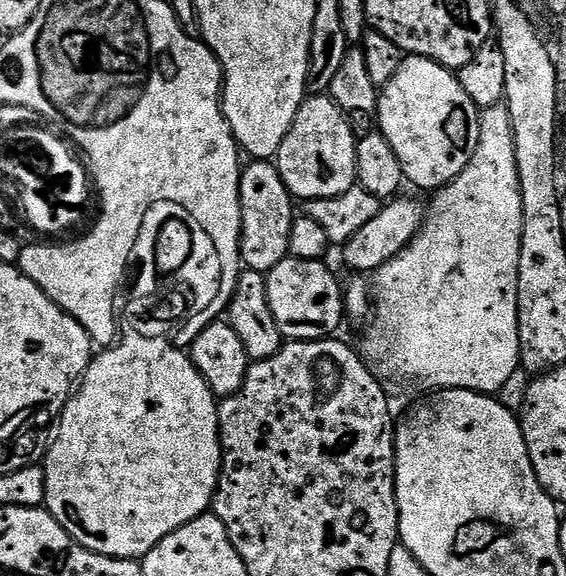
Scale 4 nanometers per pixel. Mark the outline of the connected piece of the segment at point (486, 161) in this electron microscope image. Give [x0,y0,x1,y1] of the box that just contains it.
[357,102,521,394]

